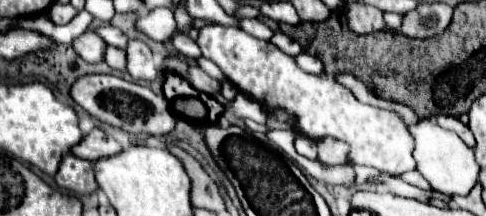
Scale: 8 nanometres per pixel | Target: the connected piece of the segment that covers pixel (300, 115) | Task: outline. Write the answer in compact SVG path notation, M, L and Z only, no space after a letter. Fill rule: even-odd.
M212 25L202 27L198 33L198 47L206 59L212 59L224 75L242 91L250 93L268 111L284 109L294 115L294 125L310 139L322 139L326 135L346 141L350 145L350 157L356 165L370 165L390 175L400 175L416 169L408 127L388 111L358 103L346 87L326 75L310 75L296 67L294 57L282 53L270 41L260 41L238 27Z

